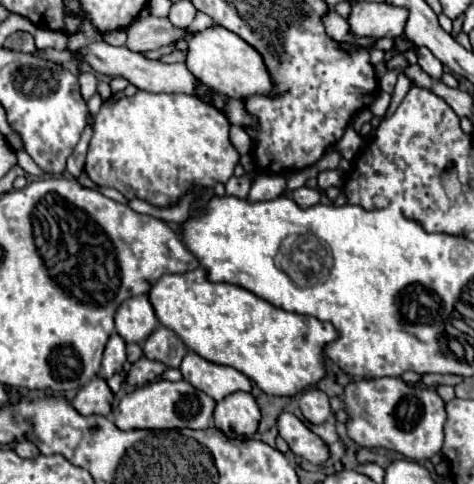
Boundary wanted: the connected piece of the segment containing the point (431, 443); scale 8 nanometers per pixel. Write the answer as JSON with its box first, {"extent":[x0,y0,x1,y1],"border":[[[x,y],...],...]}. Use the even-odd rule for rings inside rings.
{"extent":[343,377,447,461],"border":[[[377,377],[351,381],[343,395],[349,415],[347,435],[361,447],[393,449],[413,461],[431,459],[443,447],[443,425],[447,419],[445,403],[427,387],[411,387],[401,377]]]}

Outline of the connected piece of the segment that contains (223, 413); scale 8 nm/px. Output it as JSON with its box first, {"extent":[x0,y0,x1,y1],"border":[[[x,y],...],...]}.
{"extent":[213,393,261,437],"border":[[[233,393],[217,403],[213,421],[227,437],[251,437],[257,431],[261,413],[251,393]]]}

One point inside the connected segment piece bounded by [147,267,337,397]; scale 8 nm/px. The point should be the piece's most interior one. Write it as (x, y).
(281, 351)

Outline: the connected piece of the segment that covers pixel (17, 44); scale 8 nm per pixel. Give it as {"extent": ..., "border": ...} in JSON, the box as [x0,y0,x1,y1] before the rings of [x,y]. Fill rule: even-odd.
{"extent":[3,31,39,53],"border":[[[17,31],[17,33],[13,33],[11,37],[5,39],[3,47],[13,49],[13,51],[23,51],[23,53],[37,53],[37,51],[39,51],[39,49],[35,47],[33,35],[27,33],[27,31]]]}

